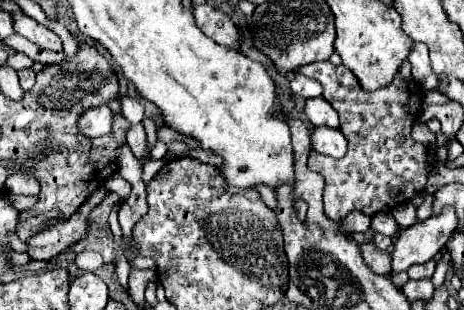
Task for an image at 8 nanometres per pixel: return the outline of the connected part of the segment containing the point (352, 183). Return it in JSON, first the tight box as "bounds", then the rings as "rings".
{"bounds":[294,61,432,221],"rings":[[[330,61],[310,63],[302,69],[298,67],[294,73],[302,73],[324,87],[322,97],[338,111],[340,131],[348,139],[348,155],[342,159],[332,159],[316,151],[310,151],[308,157],[308,169],[326,179],[324,213],[328,219],[342,221],[352,211],[364,215],[392,211],[426,187],[432,165],[428,163],[426,147],[410,137],[422,107],[422,87],[412,79],[408,61],[400,67],[388,87],[374,93],[364,93],[350,69],[344,65],[334,67]]]}

